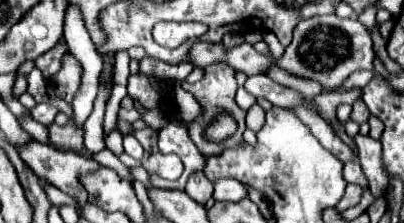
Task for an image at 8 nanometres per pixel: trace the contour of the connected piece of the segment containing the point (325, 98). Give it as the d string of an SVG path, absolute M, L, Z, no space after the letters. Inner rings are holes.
M353 89L353 91L331 91L331 93L321 93L313 99L313 107L317 109L317 113L333 127L335 135L341 137L343 143L347 143L353 149L353 155L357 157L357 145L355 141L345 133L343 123L337 119L337 107L341 103L353 103L355 99L361 97L361 89Z

